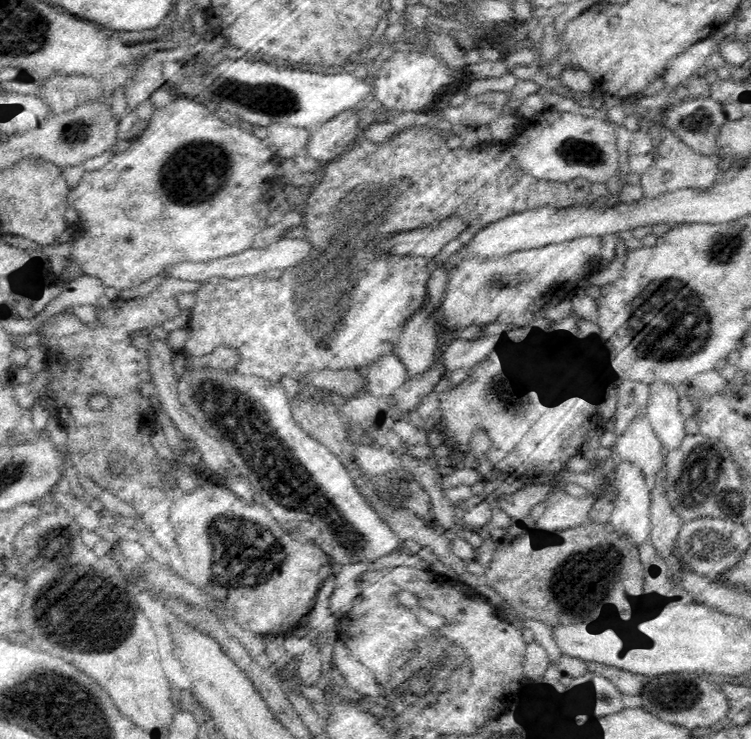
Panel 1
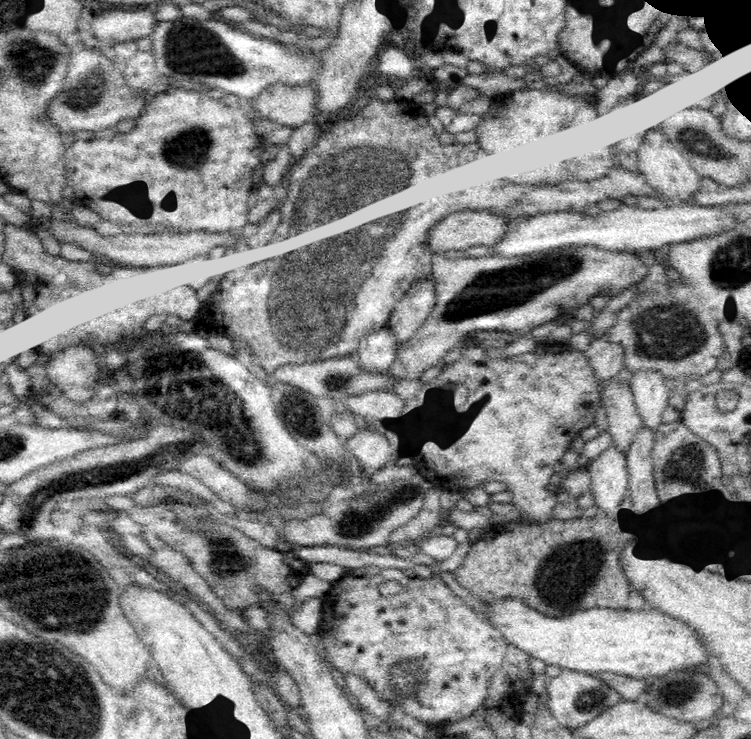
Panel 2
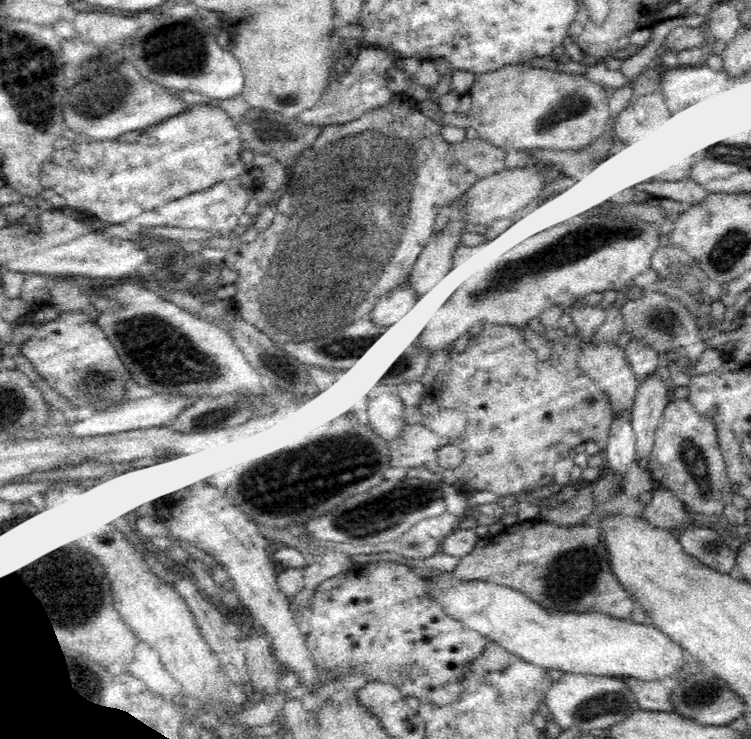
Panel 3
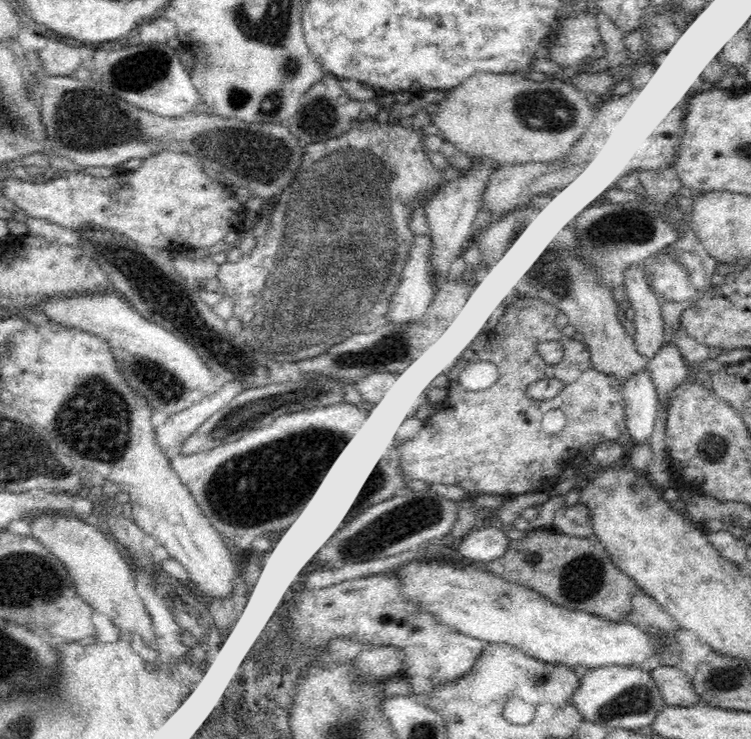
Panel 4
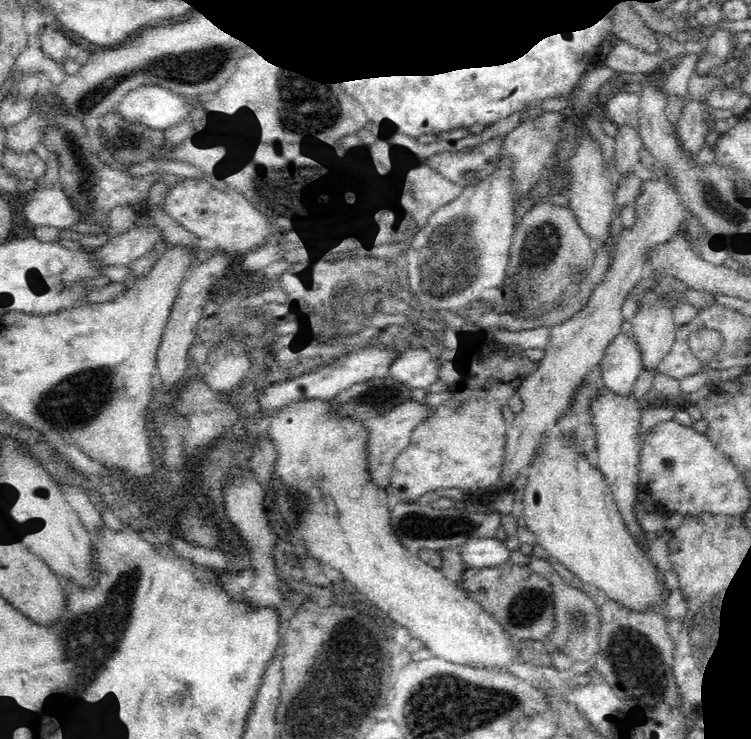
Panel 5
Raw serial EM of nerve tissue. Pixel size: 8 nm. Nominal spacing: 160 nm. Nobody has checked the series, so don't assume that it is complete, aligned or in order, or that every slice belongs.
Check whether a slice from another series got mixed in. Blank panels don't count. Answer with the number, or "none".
none

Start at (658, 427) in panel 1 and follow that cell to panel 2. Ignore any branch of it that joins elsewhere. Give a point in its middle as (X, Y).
(650, 391)

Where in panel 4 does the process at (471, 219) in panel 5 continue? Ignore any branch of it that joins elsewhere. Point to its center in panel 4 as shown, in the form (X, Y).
(411, 303)

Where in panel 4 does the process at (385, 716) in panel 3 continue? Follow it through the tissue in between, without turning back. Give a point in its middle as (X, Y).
(420, 728)

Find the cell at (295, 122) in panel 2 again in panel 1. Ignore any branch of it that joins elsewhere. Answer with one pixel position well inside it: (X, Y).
(289, 141)

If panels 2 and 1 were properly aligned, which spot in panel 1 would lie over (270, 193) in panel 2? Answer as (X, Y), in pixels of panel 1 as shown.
(282, 209)

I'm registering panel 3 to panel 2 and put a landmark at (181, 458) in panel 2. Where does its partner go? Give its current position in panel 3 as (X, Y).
(178, 438)

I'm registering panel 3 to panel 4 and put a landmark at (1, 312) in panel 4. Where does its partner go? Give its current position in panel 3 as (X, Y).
(14, 279)

